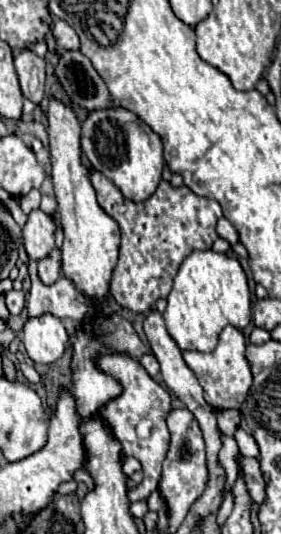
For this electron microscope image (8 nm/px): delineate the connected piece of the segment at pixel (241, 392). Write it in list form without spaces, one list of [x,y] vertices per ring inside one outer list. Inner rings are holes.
[[[228,325],[222,329],[218,345],[212,353],[208,353],[208,355],[200,353],[200,351],[184,351],[182,353],[186,365],[196,373],[196,377],[204,389],[204,399],[216,411],[238,409],[248,395],[248,389],[252,385],[252,373],[250,373],[250,365],[244,357],[244,349],[246,349],[246,339],[244,339],[242,331]]]

